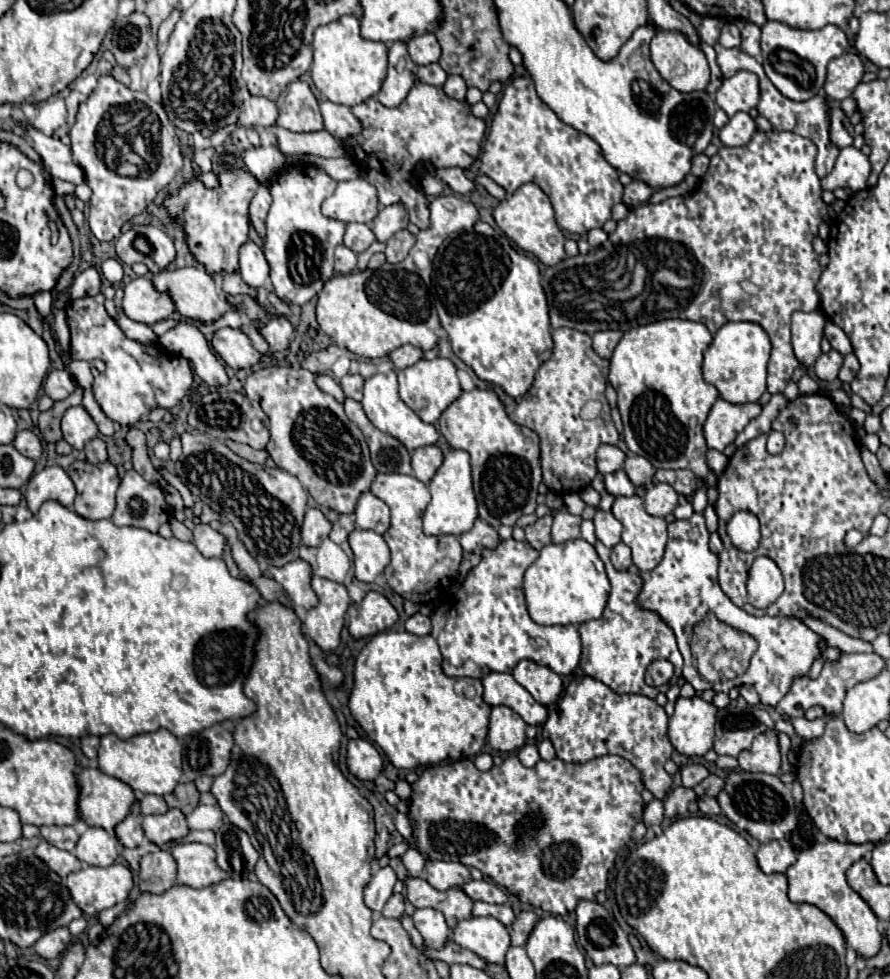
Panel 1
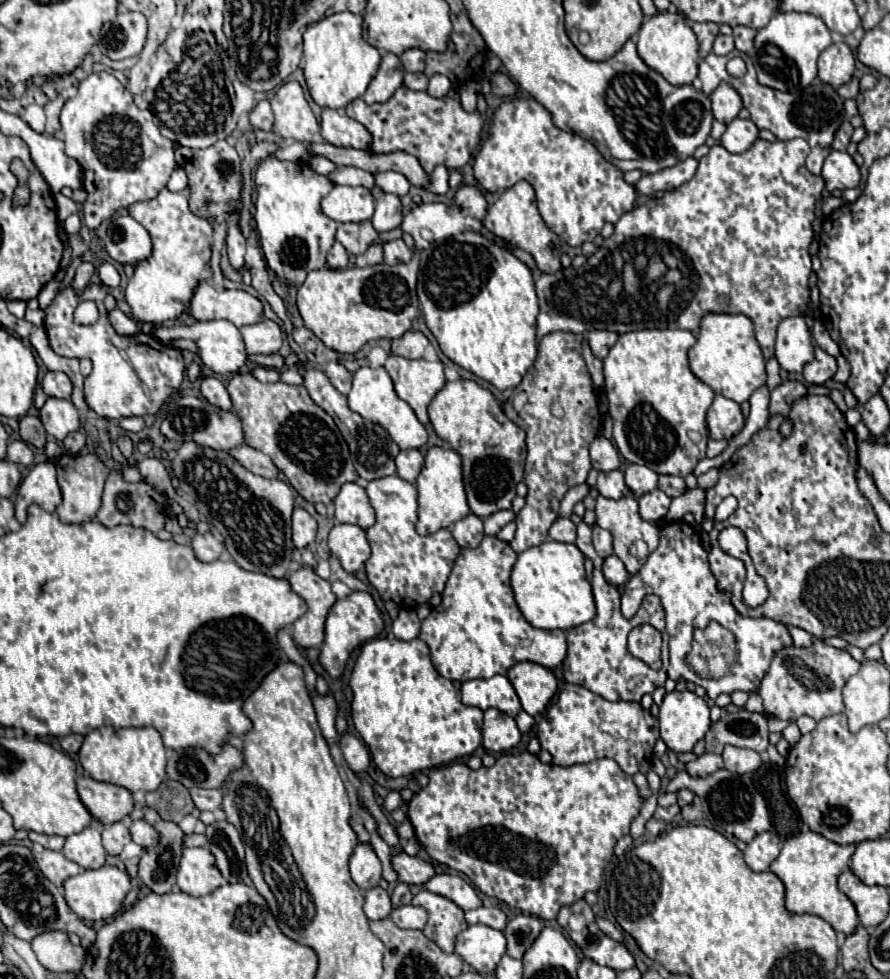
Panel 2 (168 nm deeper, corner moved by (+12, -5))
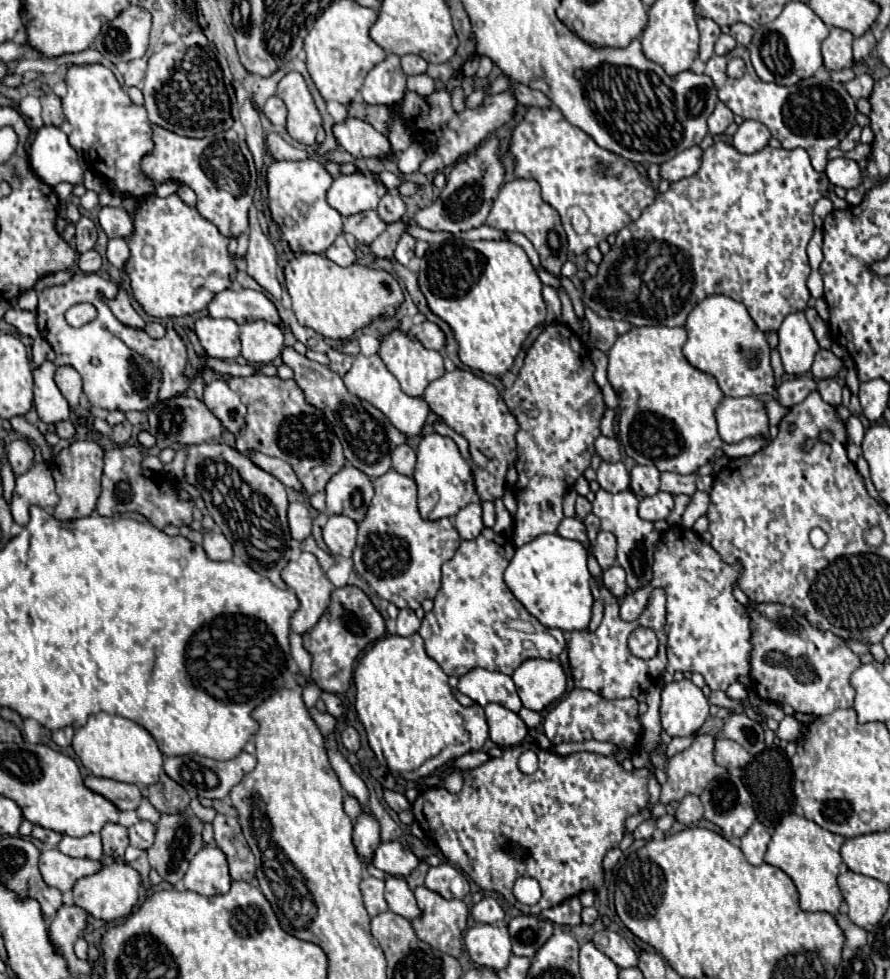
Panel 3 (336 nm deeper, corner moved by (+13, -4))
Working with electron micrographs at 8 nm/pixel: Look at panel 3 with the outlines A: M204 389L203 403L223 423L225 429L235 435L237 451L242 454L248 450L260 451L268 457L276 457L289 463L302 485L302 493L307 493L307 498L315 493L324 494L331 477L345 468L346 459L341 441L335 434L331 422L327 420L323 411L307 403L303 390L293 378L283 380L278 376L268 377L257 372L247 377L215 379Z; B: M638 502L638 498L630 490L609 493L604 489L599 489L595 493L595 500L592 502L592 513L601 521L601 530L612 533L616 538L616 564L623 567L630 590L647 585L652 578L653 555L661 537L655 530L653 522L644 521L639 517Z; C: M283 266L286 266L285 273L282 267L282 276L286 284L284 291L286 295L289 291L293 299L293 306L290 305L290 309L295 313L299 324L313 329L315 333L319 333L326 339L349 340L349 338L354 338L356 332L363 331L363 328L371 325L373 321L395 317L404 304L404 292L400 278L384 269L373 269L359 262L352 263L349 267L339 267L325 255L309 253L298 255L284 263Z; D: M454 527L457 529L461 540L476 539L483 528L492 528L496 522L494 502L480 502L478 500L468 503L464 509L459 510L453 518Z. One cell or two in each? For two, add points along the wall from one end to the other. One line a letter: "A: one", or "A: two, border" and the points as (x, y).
A: two, border (227, 380), (228, 386), (245, 406), (244, 423), (236, 436)
B: one
C: one
D: two, border (480, 502), (481, 519), (486, 527)

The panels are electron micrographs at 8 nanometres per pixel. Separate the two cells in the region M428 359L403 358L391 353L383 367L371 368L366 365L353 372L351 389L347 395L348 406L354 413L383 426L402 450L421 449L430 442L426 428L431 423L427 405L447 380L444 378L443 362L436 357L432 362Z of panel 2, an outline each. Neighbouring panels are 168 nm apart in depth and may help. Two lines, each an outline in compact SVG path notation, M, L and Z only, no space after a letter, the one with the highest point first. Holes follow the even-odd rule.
M391 353L383 366L392 378L396 394L408 402L425 427L431 423L427 405L447 382L443 362L436 357L433 357L432 362L428 359L403 358Z
M370 365L360 366L358 370L353 372L351 389L348 392L347 399L348 406L354 413L360 414L374 424L383 426L402 450L421 449L430 442L429 431L418 420L408 402L404 402L396 394L394 383L386 368L371 368Z

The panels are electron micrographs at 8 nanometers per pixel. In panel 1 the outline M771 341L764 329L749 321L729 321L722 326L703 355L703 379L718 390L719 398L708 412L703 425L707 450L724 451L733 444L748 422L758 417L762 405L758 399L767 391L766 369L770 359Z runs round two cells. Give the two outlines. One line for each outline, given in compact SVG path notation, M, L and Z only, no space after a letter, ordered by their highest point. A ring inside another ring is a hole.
M729 321L722 326L703 355L703 379L718 390L719 398L733 405L756 403L767 391L766 369L771 341L764 329L749 321Z
M718 398L703 425L707 450L723 452L727 445L733 444L748 422L758 417L761 411L762 405L758 402L733 405Z

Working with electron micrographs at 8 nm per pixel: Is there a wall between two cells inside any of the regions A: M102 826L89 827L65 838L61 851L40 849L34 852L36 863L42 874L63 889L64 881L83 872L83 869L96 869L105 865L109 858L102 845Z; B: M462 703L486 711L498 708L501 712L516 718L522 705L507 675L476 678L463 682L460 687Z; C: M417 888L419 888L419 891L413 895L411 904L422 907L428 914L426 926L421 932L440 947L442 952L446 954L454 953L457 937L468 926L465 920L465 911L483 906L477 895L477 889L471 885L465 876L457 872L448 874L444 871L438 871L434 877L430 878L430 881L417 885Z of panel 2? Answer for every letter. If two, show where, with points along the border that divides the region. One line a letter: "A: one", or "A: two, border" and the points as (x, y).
A: two, border (61, 850), (68, 859), (75, 861), (83, 868)
B: one
C: two, border (419, 891), (427, 889), (443, 895), (451, 899), (464, 911)

